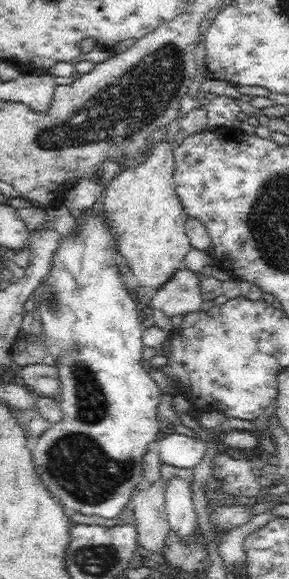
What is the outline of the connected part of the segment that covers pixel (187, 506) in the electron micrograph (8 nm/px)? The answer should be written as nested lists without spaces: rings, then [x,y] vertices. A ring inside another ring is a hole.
[[[173,476],[166,483],[164,495],[170,529],[183,538],[192,538],[192,535],[196,534],[198,524],[191,498],[191,483],[181,476]]]

